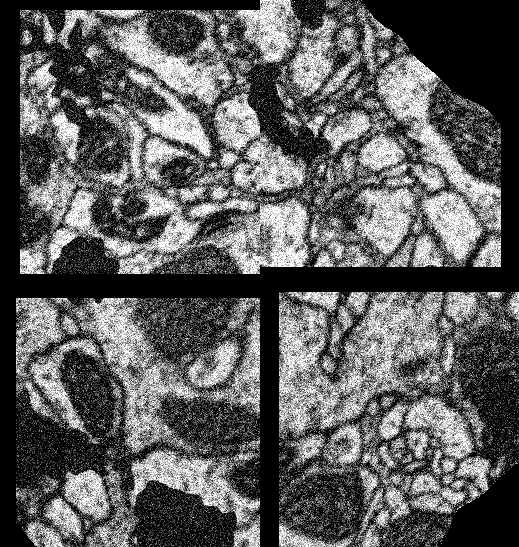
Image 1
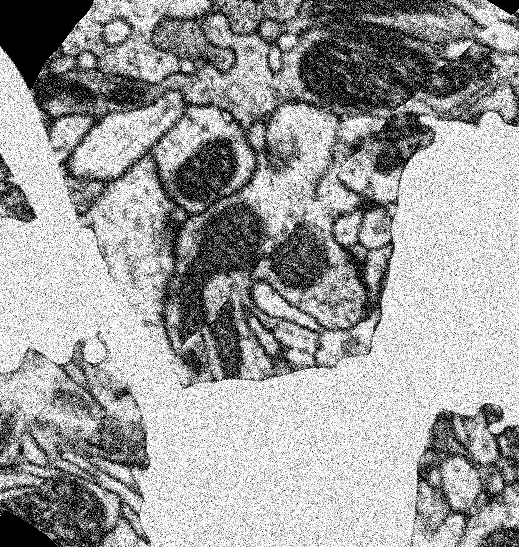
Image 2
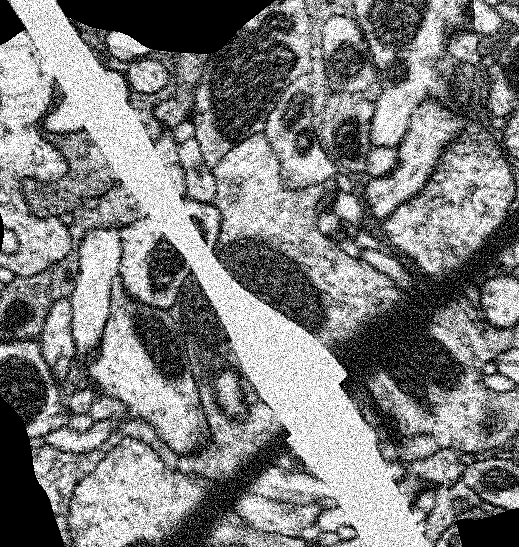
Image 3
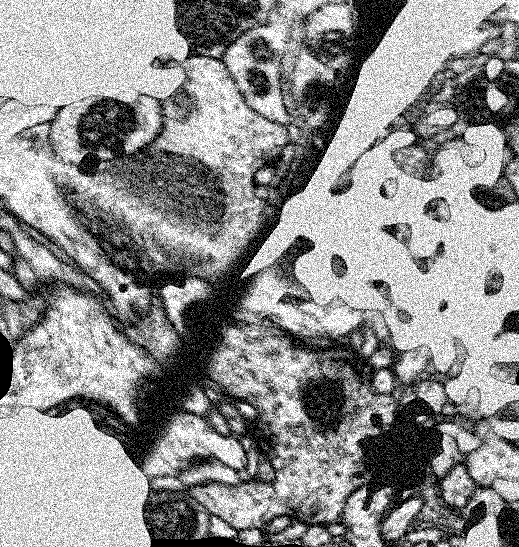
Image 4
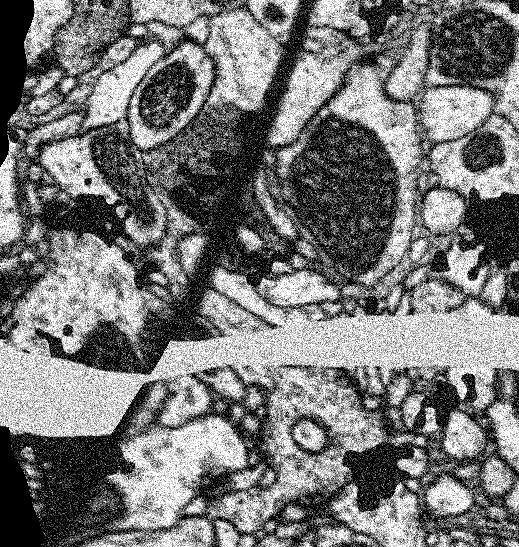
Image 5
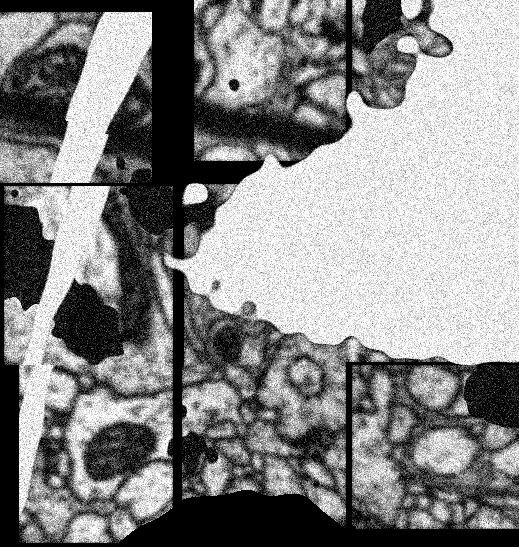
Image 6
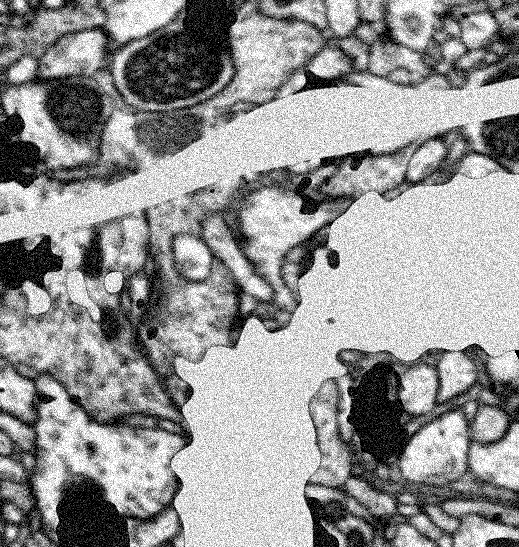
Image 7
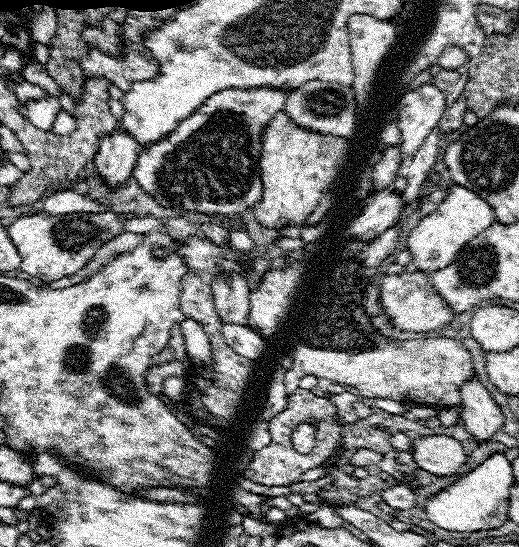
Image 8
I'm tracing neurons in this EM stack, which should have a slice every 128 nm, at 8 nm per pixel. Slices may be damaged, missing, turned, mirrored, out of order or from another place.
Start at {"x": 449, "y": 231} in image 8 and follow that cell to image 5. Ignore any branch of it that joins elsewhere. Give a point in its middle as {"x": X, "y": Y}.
{"x": 452, "y": 113}

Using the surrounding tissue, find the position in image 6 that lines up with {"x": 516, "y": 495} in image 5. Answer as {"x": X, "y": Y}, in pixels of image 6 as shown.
{"x": 505, "y": 462}

